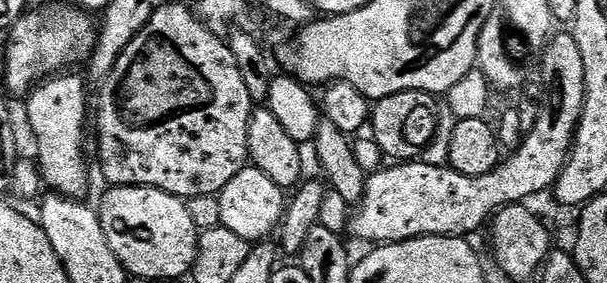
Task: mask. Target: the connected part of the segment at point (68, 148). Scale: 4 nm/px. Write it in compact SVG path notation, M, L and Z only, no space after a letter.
M68 75L49 78L32 89L26 100L28 124L36 139L35 155L38 157L43 187L58 196L80 198L88 188L88 164L84 161L84 123L90 120L90 100L88 104L88 96L84 93L85 77Z

